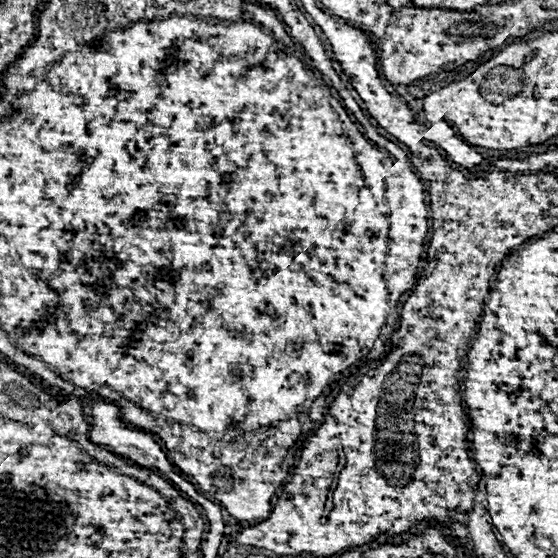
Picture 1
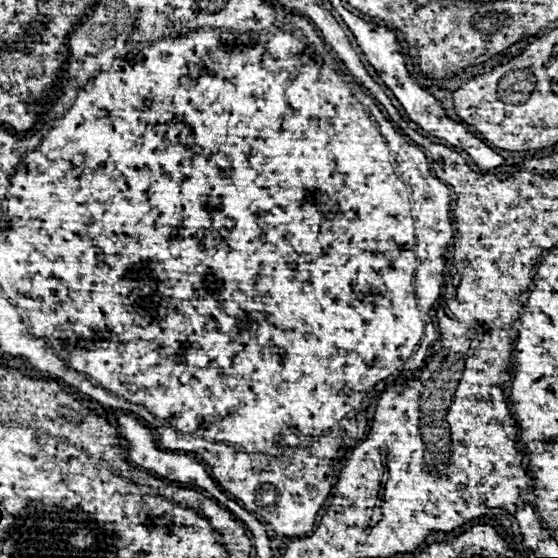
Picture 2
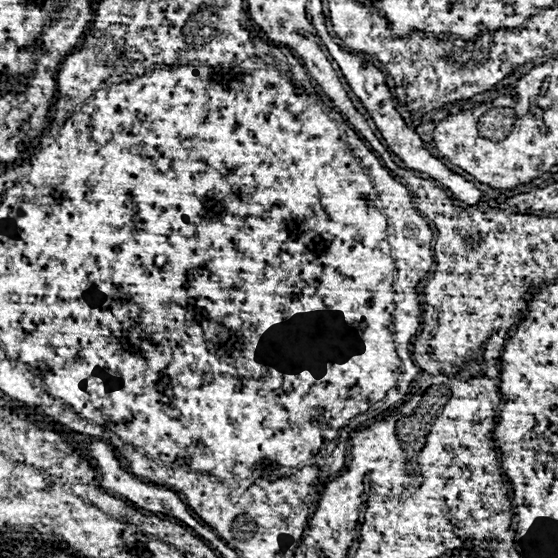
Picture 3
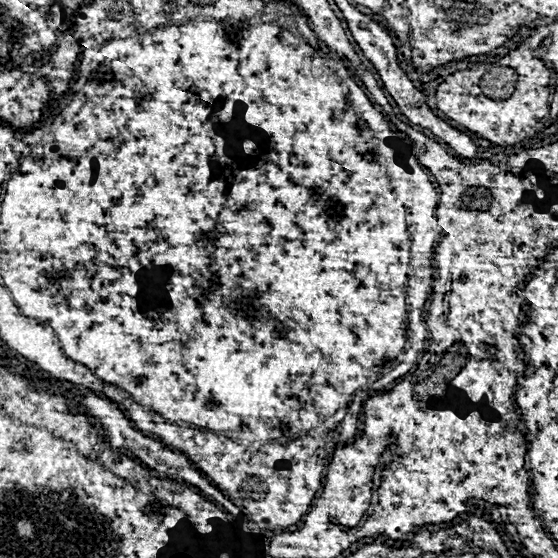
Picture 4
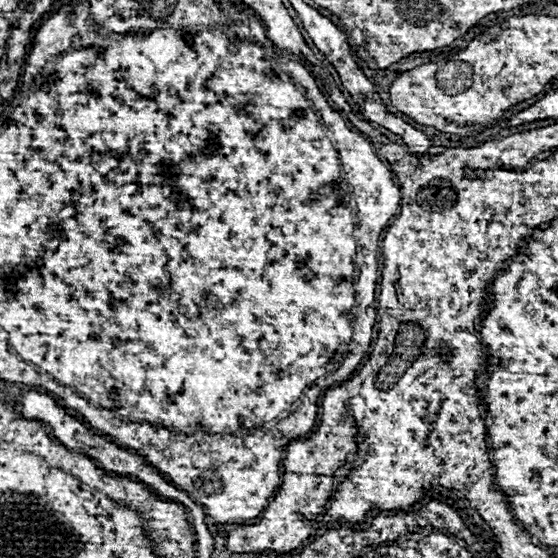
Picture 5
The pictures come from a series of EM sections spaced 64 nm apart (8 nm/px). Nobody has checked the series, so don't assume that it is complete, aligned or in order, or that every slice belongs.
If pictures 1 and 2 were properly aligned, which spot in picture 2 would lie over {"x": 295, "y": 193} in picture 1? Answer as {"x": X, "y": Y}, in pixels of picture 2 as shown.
{"x": 334, "y": 196}

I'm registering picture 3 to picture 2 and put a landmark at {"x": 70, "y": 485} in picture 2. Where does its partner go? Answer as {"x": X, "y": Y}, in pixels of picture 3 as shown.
{"x": 47, "y": 513}

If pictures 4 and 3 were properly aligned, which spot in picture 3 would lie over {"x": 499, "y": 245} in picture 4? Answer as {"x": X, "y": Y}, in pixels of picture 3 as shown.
{"x": 497, "y": 286}

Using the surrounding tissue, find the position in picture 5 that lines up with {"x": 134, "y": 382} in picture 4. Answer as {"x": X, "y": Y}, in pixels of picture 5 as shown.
{"x": 88, "y": 381}

